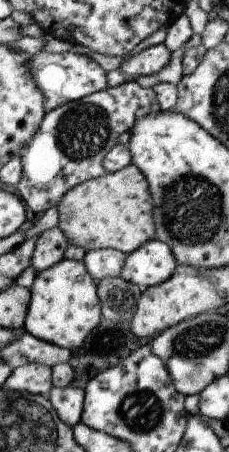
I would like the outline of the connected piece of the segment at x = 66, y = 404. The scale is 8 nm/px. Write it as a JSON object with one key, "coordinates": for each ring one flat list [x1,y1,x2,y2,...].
{"coordinates":[[67,385,63,388,51,387,47,392,48,407,53,408,59,420,68,427,80,422,84,389]]}

